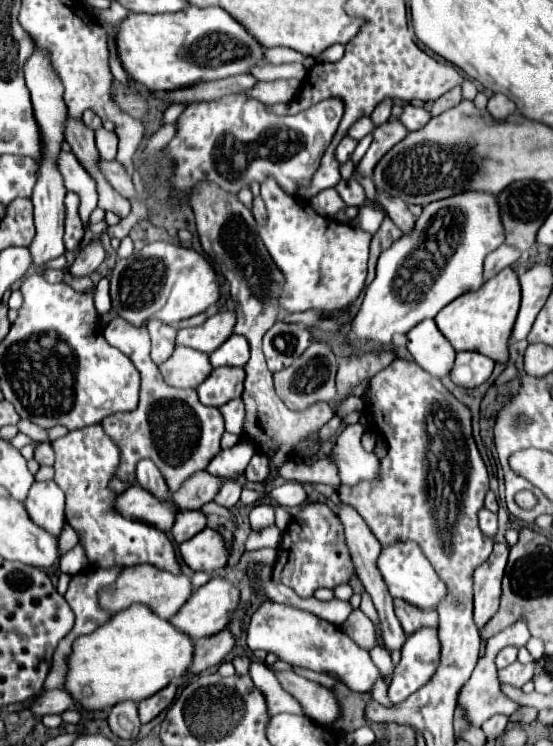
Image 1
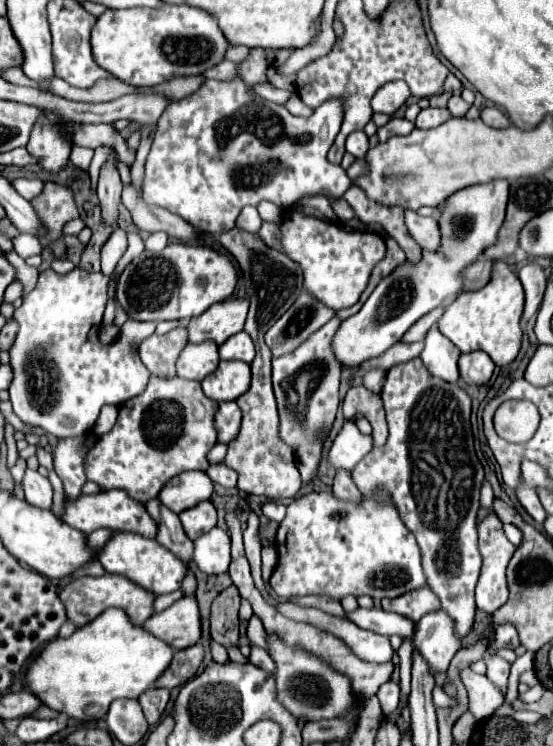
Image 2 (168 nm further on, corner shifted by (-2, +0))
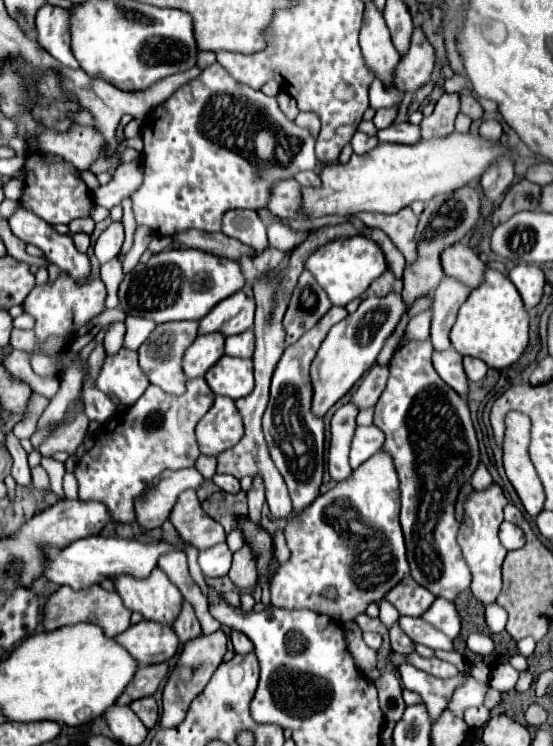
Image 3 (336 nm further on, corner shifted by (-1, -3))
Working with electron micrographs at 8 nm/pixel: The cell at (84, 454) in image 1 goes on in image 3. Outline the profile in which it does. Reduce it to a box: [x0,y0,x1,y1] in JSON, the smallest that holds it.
[113,567,183,623]

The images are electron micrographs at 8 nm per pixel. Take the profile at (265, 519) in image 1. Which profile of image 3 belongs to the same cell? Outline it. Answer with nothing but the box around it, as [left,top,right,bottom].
[159,629,229,729]

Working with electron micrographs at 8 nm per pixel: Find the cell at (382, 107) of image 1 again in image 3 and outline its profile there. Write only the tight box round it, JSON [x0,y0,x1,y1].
[369,79,403,111]

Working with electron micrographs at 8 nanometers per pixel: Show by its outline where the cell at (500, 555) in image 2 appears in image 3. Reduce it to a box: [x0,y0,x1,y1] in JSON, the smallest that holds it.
[459,483,507,605]

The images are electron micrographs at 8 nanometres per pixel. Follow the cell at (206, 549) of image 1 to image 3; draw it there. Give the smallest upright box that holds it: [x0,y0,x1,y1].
[199,543,231,577]

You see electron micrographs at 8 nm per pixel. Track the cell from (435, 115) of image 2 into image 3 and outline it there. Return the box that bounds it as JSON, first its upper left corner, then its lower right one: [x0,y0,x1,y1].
[419,93,459,139]

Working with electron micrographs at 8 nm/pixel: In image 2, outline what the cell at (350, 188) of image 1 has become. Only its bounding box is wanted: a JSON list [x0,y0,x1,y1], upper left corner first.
[142,78,352,234]

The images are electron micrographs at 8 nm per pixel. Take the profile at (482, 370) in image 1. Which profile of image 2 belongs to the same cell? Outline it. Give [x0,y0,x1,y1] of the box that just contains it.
[458,352,494,386]

